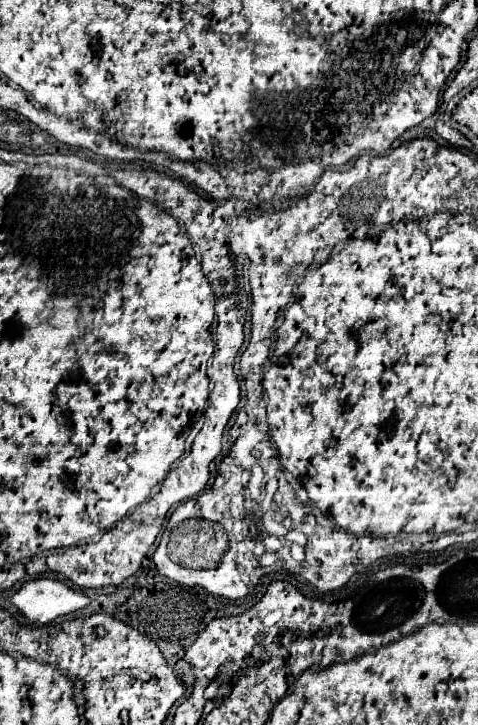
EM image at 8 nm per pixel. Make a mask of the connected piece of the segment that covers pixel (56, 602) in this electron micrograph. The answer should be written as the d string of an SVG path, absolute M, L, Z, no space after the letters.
M51 576L23 584L13 596L13 604L33 624L49 624L59 616L85 608L89 602L89 596L71 590L67 584Z

